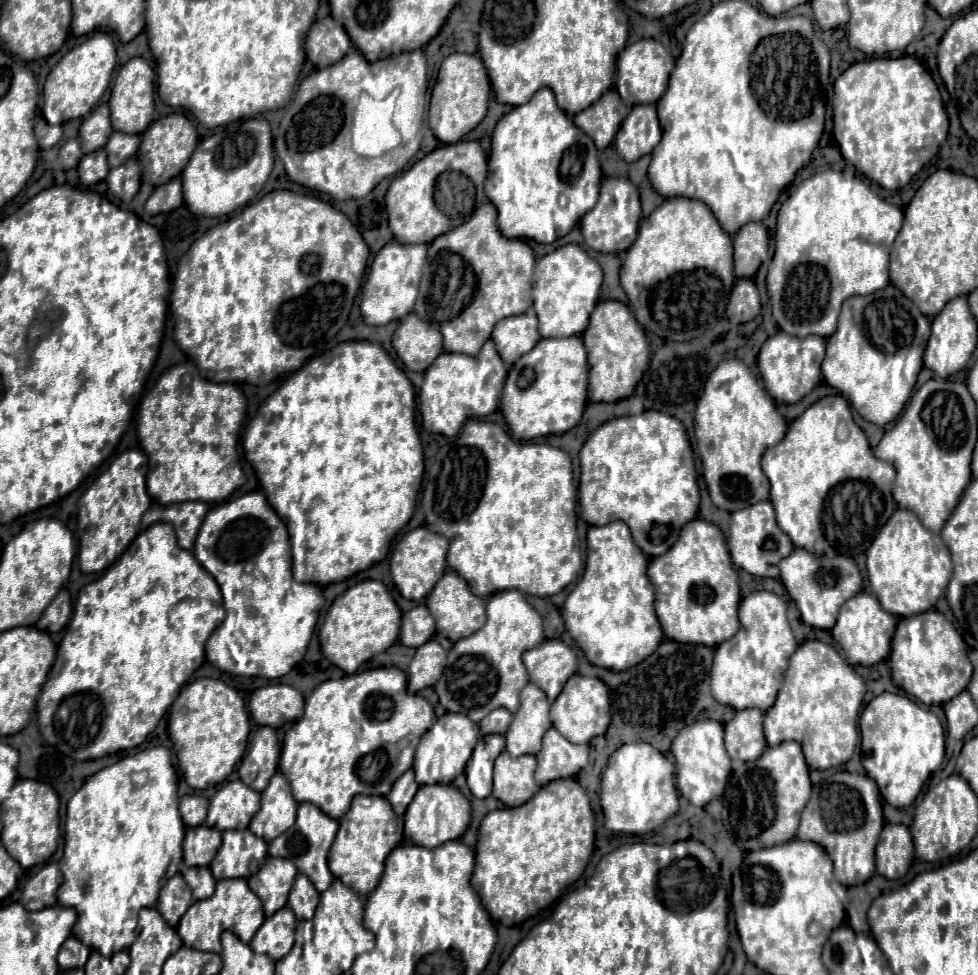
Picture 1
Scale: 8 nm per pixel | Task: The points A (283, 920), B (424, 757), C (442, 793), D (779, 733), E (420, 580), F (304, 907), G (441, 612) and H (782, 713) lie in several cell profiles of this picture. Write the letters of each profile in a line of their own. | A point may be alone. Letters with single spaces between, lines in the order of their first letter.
A
B
C
D H
E
F
G

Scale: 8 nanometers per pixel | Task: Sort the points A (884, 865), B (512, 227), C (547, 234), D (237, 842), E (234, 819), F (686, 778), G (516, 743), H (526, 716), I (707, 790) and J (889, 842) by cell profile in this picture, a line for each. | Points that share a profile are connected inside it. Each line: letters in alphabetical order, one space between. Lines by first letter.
A J
B C
D
E
F I
G H

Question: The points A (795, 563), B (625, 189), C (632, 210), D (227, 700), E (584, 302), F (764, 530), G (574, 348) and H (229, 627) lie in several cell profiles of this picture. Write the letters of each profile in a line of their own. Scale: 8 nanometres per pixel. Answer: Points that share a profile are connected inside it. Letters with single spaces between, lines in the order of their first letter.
A
B C
D
E
F
G
H

